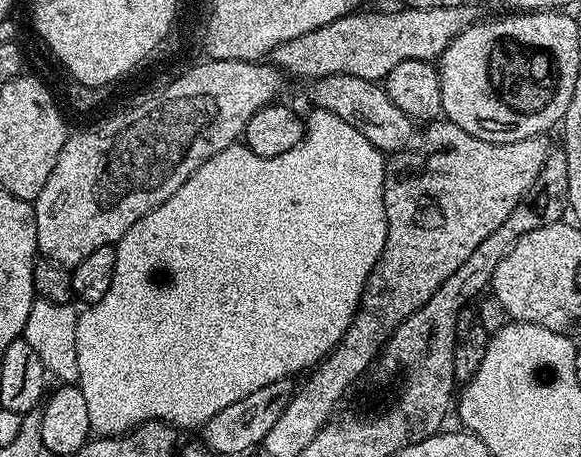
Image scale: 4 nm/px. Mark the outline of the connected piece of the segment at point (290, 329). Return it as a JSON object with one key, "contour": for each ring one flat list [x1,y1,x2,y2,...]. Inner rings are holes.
{"contour":[[313,109,309,119,307,115,305,138,299,141,299,145,295,145,295,149,279,153,279,157,259,157,244,145,223,149,203,161,203,165,199,165,199,169,195,169,188,181,175,189,175,193,171,193,163,205,151,209,151,213,135,221,135,225,123,233,115,245,115,277,111,277,111,289,107,289,107,297,88,304,78,319,72,304,36,298,22,336,38,354,48,374,54,374,63,383,75,382,81,388,87,400,90,420,159,419,174,425,204,425,221,409,250,396,255,390,280,379,297,377,300,371,305,373,316,367,336,347,343,333,347,333,361,303,367,277,371,269,375,269,387,241,387,213,383,205,386,162,386,156,378,147,371,145,371,141,367,141,359,129,347,125,347,121,335,117,335,113,320,109]]}

